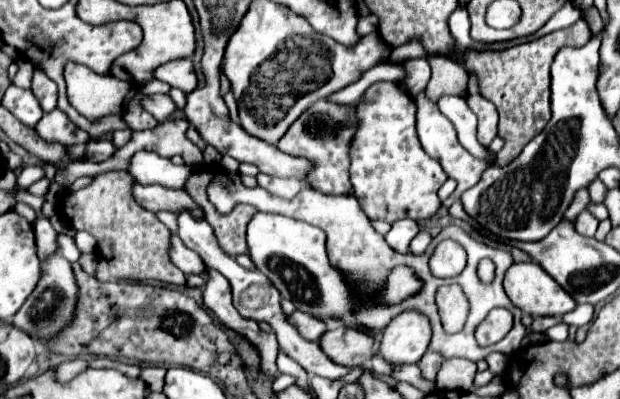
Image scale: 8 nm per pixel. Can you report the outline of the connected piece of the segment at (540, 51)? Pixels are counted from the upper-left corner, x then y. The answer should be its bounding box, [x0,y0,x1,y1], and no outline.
[464,20,590,166]

